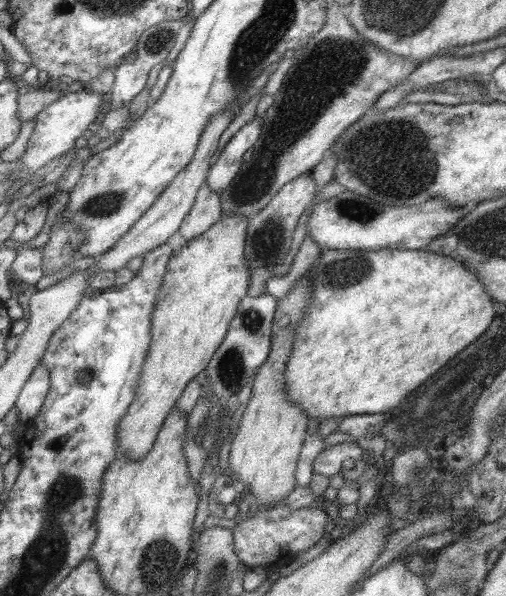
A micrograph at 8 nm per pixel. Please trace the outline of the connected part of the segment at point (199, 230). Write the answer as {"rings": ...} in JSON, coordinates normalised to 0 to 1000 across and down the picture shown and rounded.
{"rings":[[[407,305],[395,310],[372,361],[360,369],[352,389],[364,403],[395,396],[419,376],[433,369],[437,359],[433,329]]]}

